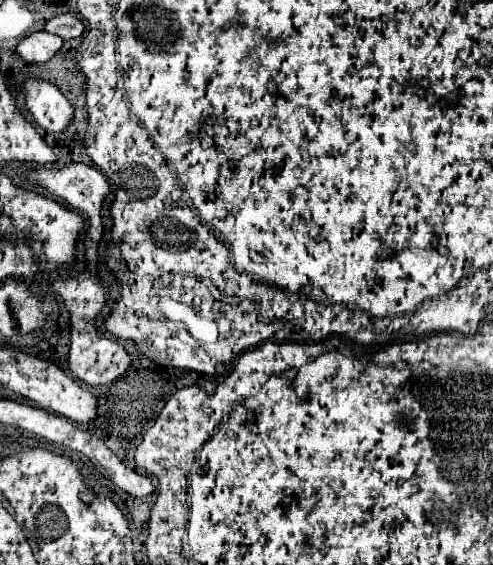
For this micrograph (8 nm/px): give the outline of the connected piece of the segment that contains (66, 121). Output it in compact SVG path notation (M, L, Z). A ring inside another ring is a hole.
M29 78L25 82L25 96L27 108L41 128L49 132L65 132L73 122L71 102L53 84Z

